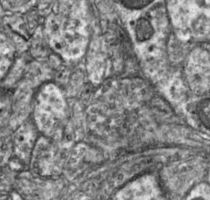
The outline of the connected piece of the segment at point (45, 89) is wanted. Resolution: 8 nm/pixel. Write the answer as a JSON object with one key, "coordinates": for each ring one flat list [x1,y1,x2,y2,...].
{"coordinates":[[45,82,36,91,31,119,40,134,53,136,70,117,70,100,63,86]]}

